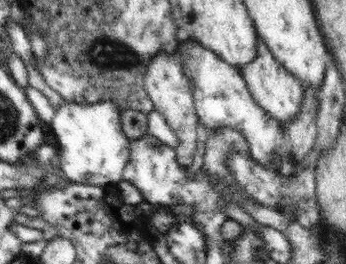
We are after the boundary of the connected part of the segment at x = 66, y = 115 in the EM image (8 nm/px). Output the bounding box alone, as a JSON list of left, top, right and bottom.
[50,100,132,187]

